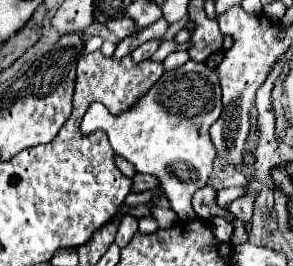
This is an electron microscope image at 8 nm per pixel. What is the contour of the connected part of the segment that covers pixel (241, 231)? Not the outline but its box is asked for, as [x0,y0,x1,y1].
[231,217,249,246]

